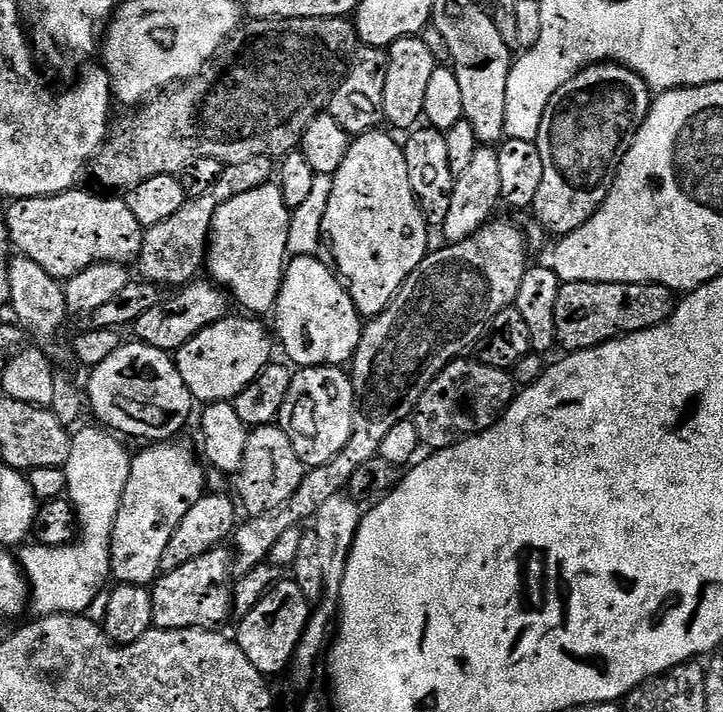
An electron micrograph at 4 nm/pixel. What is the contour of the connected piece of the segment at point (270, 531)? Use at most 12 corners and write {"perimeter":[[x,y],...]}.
{"perimeter":[[488,222],[445,243],[363,325],[350,442],[290,502],[237,523],[233,577],[268,560],[380,454],[529,263]]}

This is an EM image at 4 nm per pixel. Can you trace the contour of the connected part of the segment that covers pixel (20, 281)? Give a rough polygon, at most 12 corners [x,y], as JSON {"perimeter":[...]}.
{"perimeter":[[8,261],[15,323],[57,365],[73,363],[56,344],[70,319],[64,284],[38,262]]}

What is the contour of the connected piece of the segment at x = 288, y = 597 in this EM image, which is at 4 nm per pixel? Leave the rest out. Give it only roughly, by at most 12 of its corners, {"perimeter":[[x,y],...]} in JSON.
{"perimeter":[[281,579],[239,621],[265,678],[287,673],[313,605]]}

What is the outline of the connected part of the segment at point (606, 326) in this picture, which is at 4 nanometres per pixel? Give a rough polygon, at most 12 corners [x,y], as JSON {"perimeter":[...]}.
{"perimeter":[[561,283],[559,347],[596,348],[672,317],[661,284]]}

